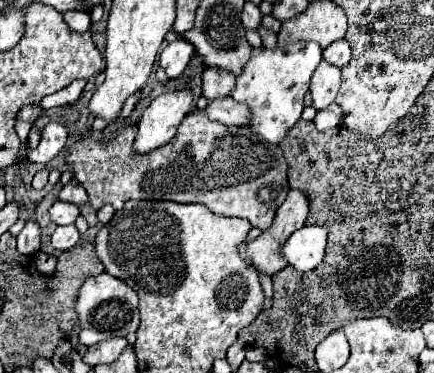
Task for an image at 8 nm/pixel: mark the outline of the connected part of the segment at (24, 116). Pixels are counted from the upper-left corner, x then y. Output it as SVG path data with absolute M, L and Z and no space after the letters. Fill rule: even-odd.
M28 105L24 107L18 112L17 119L20 121L31 121L32 123L35 123L41 117L41 111L43 111L43 109L39 107L39 105Z

